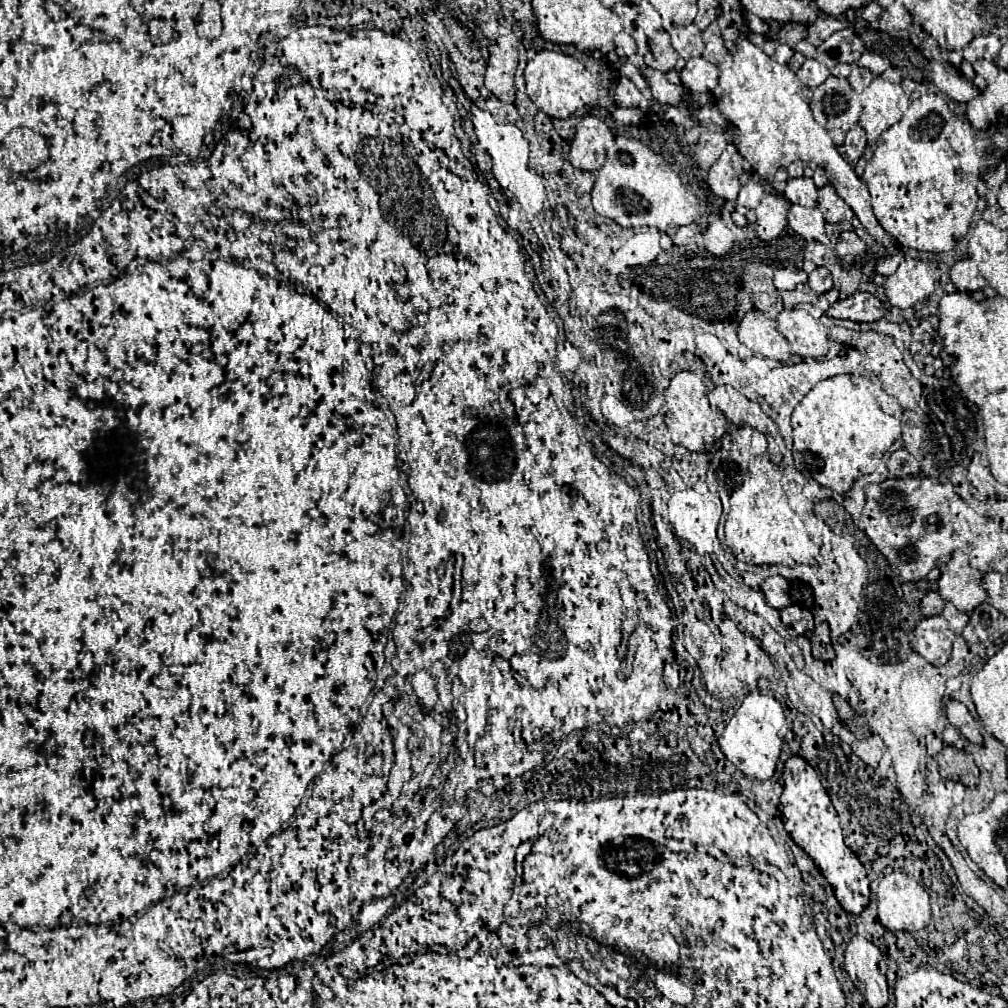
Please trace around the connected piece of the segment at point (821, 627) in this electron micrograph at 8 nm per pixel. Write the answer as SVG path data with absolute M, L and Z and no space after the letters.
M820 622L812 636L810 636L810 644L812 644L812 656L816 660L832 660L834 658L834 648L830 642L830 628L826 622Z

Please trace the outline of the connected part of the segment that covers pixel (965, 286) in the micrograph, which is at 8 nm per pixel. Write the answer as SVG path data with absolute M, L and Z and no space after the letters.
M968 258L958 260L952 266L950 278L952 278L952 284L956 286L958 292L974 292L974 290L982 290L986 286L986 282L980 276L976 264L972 260L968 260Z

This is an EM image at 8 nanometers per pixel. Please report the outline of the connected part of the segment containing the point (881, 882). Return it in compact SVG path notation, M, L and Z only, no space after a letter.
M900 870L878 878L878 920L888 930L920 930L930 920L928 892Z

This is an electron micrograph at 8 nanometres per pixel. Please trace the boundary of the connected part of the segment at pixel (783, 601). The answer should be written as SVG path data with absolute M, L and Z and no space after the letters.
M768 576L762 586L760 586L762 594L766 596L766 602L778 610L782 610L788 604L788 582L780 576Z

